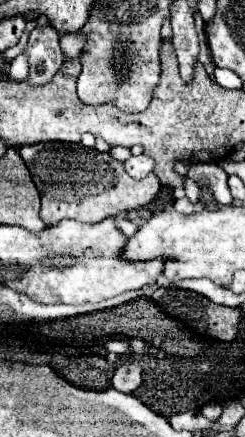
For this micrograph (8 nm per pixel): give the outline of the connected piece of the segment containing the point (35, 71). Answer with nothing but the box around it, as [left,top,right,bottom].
[25,26,65,86]

